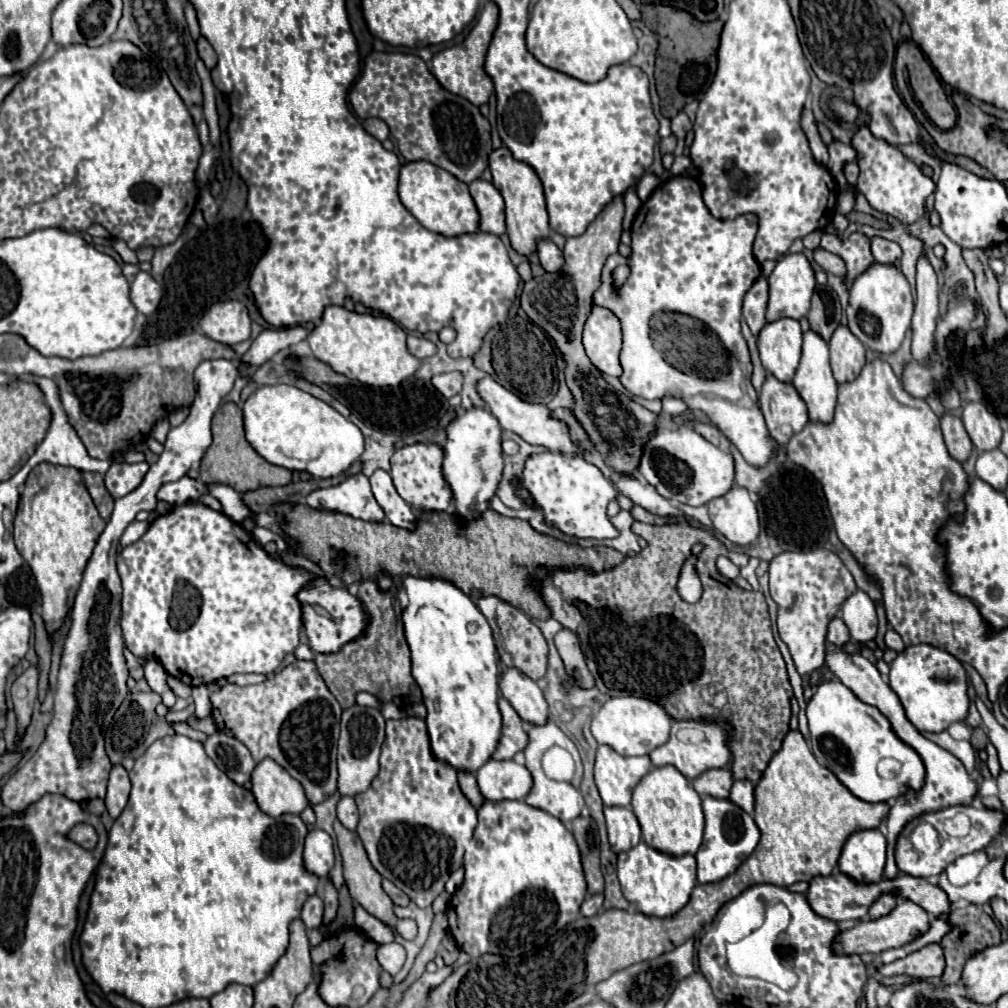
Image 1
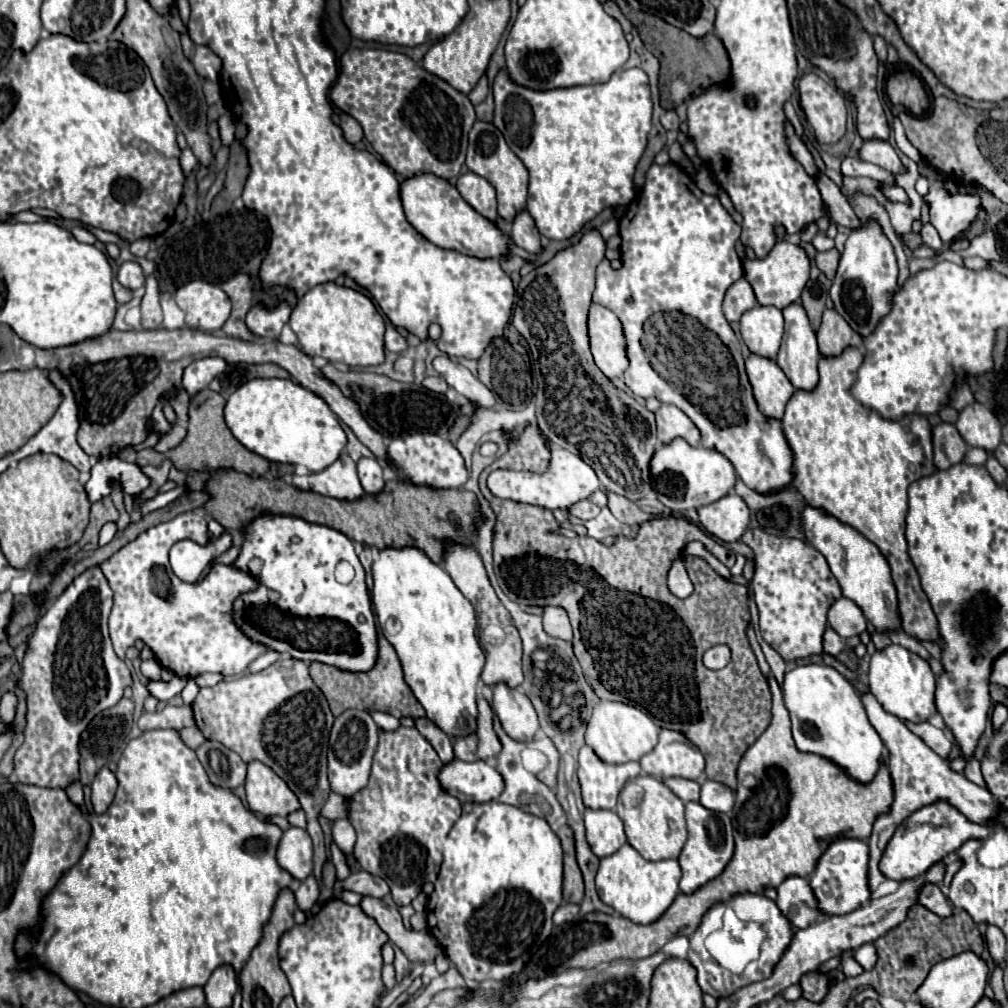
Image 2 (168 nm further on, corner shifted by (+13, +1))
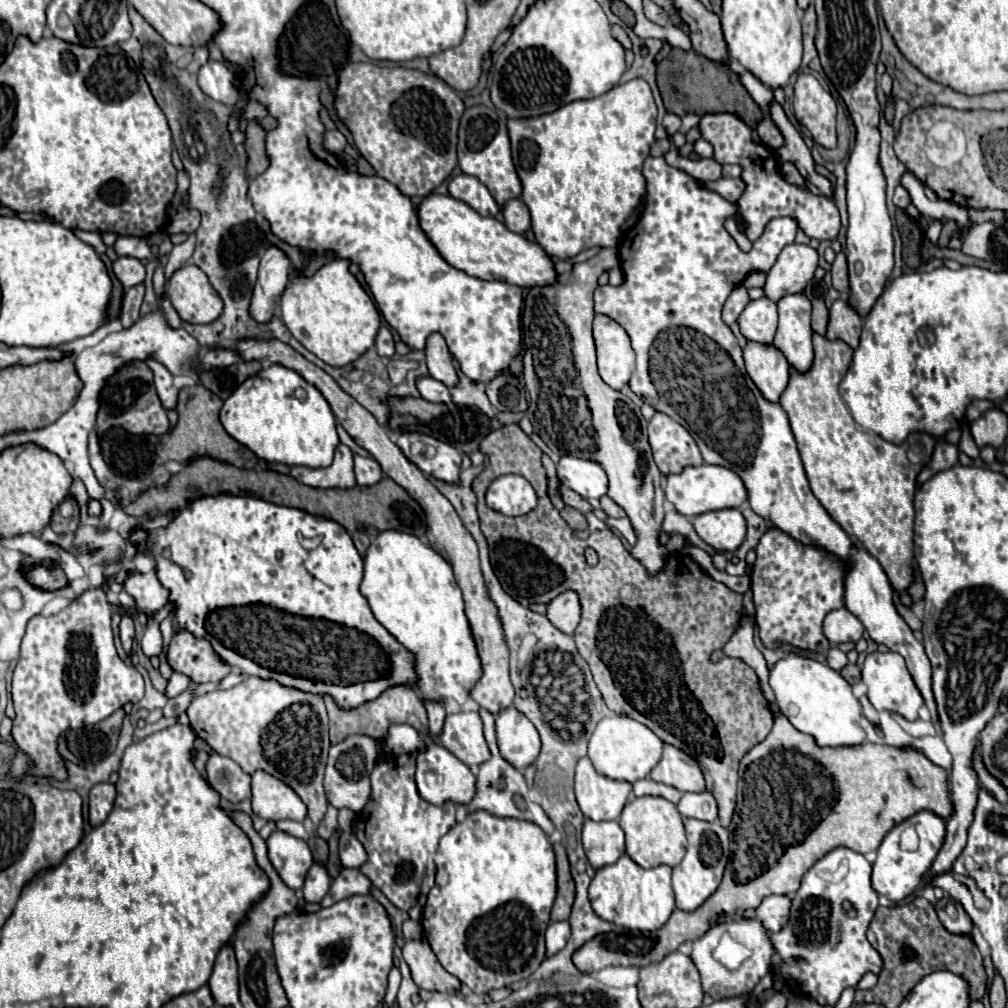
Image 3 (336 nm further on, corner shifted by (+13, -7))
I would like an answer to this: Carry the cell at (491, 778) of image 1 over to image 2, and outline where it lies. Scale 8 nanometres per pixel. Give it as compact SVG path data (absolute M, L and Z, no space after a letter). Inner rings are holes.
M453 760L441 768L439 780L443 788L459 802L491 802L503 792L503 776L483 760Z

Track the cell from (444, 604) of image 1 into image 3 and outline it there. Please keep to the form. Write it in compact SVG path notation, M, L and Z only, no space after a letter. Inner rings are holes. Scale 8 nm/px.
M383 530L375 536L365 552L365 576L361 582L361 594L367 598L375 618L409 650L417 656L419 690L425 700L447 700L453 698L463 704L469 698L471 688L481 678L481 660L471 636L471 628L463 610L463 596L453 578L451 564L435 552L421 538L399 532Z

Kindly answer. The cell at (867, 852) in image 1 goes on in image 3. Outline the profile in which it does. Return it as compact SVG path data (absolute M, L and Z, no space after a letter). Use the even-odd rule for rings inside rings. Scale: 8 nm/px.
M835 848L827 852L805 872L801 888L791 896L791 912L787 924L779 932L769 934L769 940L777 954L777 960L771 964L773 970L777 974L795 978L797 996L813 998L821 1006L835 1006L841 992L849 986L857 986L863 974L881 972L881 956L865 936L875 910L877 892L871 888L871 864L865 860L865 856L849 848Z

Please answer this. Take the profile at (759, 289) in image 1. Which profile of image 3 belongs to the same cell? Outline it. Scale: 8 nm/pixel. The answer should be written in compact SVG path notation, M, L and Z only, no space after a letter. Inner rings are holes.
M737 286L737 288L729 294L729 298L727 298L725 306L723 306L723 322L725 322L727 326L731 326L731 324L737 320L737 316L743 312L743 308L747 306L747 302L749 302L747 288Z

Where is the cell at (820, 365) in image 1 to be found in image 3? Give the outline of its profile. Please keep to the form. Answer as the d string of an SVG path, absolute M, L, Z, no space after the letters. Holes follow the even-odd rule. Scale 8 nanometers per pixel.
M805 294L783 296L779 306L779 326L773 344L785 354L797 372L807 372L813 362L811 344L811 302Z

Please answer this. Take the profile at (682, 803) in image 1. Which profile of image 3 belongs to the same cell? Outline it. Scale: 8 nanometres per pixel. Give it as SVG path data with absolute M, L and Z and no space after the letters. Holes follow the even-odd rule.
M657 796L633 798L631 802L625 804L619 824L625 832L627 854L641 868L653 868L653 866L659 866L659 864L667 864L667 866L673 868L683 860L685 848L687 848L685 828L683 828L681 814L677 812L675 804L671 804L669 800L663 800L663 798L657 798Z

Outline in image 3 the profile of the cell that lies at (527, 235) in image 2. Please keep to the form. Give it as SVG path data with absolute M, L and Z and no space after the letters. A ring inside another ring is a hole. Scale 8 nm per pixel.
M511 198L503 204L501 208L503 212L503 218L505 218L505 226L511 230L511 232L517 232L517 234L525 234L525 230L529 230L531 226L531 218L529 218L529 212L527 212L527 206L517 200L517 198Z

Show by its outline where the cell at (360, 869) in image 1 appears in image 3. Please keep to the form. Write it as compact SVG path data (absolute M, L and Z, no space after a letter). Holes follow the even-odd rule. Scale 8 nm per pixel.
M425 938L409 940L403 946L403 960L411 968L411 976L421 990L427 992L457 992L461 982L451 976L433 954Z

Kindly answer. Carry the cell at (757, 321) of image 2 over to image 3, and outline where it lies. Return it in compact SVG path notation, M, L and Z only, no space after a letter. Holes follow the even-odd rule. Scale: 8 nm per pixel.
M767 296L749 300L745 310L737 318L741 334L747 340L771 344L777 328L777 304L767 300Z

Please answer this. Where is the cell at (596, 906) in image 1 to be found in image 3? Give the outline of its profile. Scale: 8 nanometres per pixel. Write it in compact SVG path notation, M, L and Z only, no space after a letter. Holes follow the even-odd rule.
M549 922L545 932L545 948L547 948L545 956L555 956L555 952L563 950L569 936L571 936L569 922Z

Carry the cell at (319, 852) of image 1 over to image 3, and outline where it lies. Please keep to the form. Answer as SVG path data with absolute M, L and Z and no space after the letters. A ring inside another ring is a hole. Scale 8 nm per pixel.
M275 830L267 838L267 854L277 870L279 878L293 890L301 888L305 882L305 876L313 864L313 854L309 846L281 830Z

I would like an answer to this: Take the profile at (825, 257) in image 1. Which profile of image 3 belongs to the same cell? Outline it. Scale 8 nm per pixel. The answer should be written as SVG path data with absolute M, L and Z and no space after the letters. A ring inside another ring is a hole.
M839 252L837 258L833 260L831 274L833 274L833 288L839 290L841 296L851 292L851 288L847 284L847 258L845 258L845 252Z

